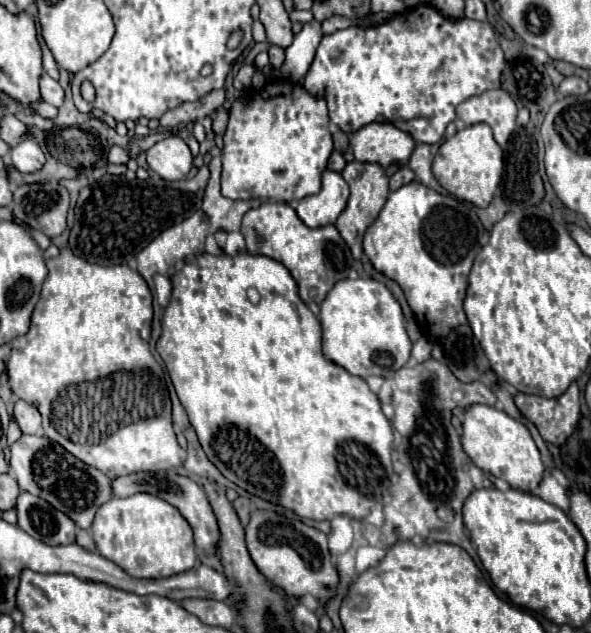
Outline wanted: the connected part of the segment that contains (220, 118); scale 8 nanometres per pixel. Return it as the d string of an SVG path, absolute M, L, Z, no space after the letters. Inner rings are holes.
M219 108L217 114L215 114L215 120L213 120L213 132L223 136L225 130L227 130L227 122L229 122L229 110L227 108Z

